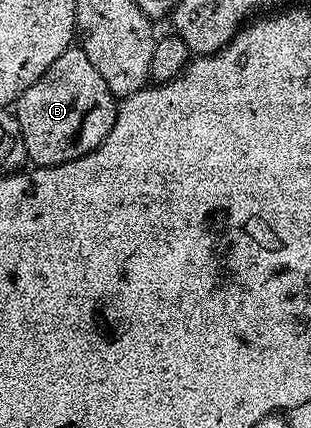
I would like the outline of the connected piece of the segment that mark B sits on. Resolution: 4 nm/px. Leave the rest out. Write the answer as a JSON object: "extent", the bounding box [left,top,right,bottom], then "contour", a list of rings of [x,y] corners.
{"extent":[16,46,119,168],"contour":[[[72,46],[16,101],[16,115],[24,134],[26,158],[39,168],[72,162],[87,156],[108,138],[116,122],[119,101],[108,90],[108,82],[100,78],[96,66],[88,62],[81,47]]]}

